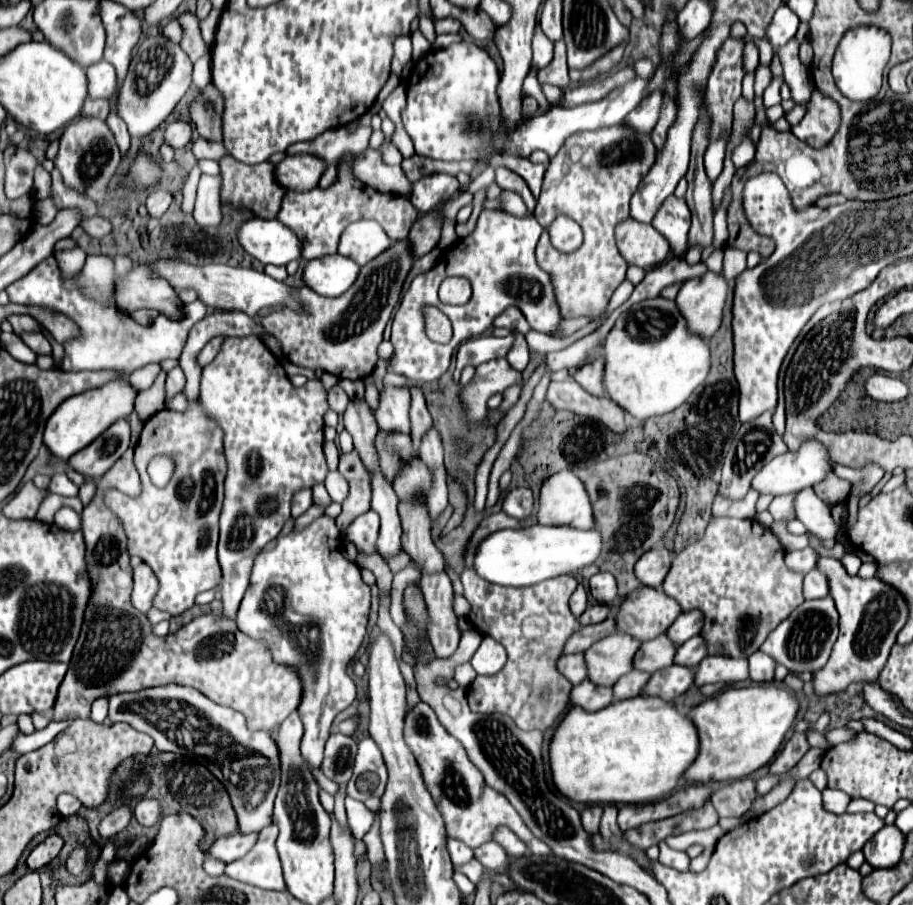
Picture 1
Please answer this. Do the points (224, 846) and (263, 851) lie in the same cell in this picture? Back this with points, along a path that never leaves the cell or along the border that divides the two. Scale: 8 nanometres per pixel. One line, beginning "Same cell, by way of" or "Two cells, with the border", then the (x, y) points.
Two cells, with the border (226, 864), (232, 863), (237, 859), (245, 857), (245, 855), (249, 851), (251, 851), (252, 846), (255, 846), (255, 843), (258, 841), (258, 834)

